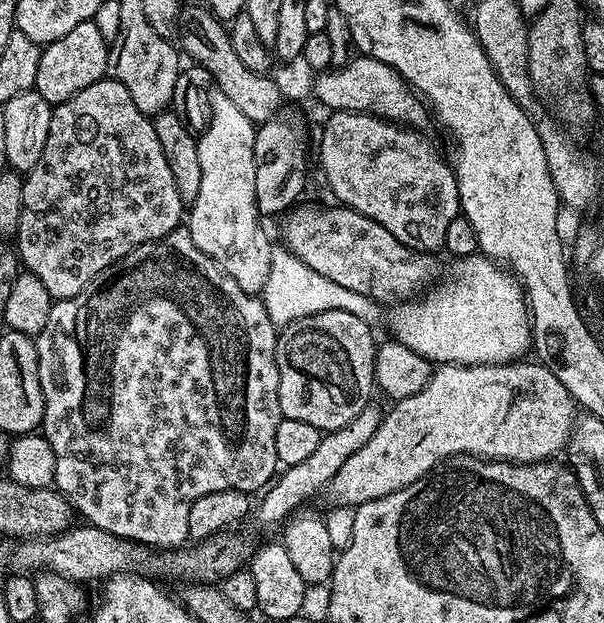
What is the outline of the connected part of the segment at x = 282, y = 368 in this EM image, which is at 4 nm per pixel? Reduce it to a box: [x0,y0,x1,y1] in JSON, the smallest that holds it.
[275,309,377,432]

